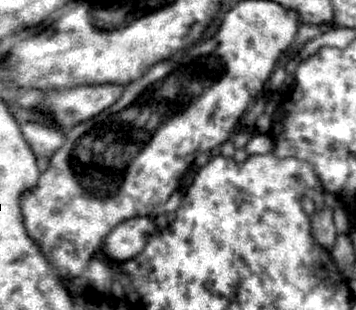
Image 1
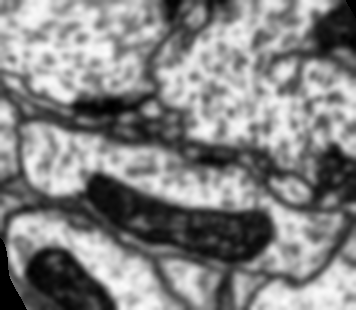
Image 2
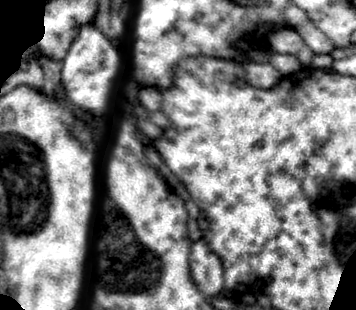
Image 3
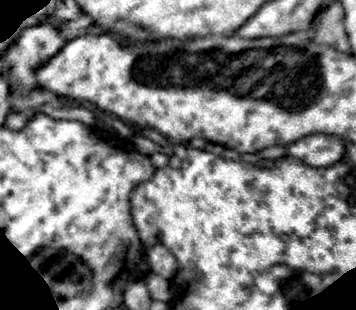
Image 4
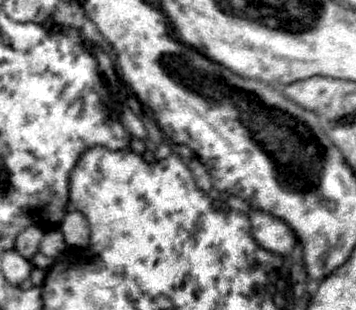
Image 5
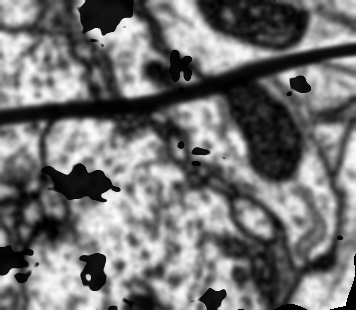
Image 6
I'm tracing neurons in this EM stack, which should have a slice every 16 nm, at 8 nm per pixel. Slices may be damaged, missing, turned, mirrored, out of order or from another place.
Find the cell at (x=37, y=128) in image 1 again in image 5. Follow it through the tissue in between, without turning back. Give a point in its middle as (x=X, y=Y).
(x=349, y=138)

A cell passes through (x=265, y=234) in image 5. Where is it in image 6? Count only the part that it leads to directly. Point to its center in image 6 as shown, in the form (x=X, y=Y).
(x=253, y=218)

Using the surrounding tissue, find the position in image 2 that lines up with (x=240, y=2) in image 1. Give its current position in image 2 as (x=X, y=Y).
(x=33, y=190)

